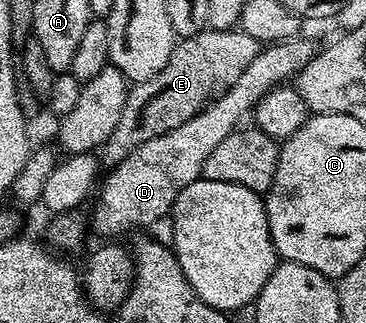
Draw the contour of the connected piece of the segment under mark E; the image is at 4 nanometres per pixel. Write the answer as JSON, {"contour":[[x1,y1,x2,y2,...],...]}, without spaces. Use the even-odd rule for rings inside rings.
{"contour":[[206,29,189,39,174,42,167,65,163,65,155,77,130,86,119,122,115,124,111,137,107,137,105,144,99,148,100,166,108,169,119,165,119,161,139,149,139,145,171,133,171,129,179,129,179,125,191,121,191,117,199,114,202,107,214,98,222,84,236,81,239,73,243,73,243,69,255,61,258,50,257,39,240,29]]}

